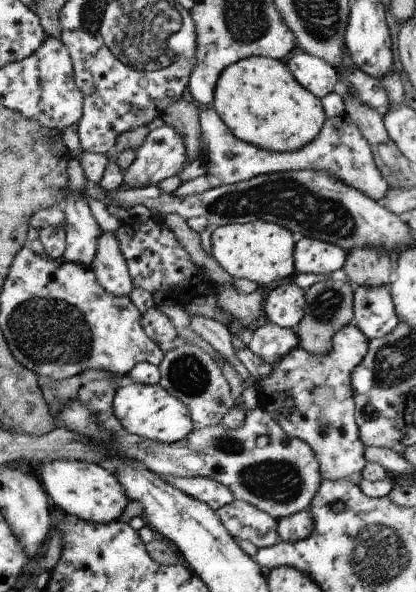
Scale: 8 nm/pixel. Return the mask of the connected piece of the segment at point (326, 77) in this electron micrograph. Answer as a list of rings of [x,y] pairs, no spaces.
[[[308,52],[293,55],[288,65],[292,67],[297,82],[312,91],[317,98],[327,97],[338,84],[337,68],[317,55]]]

